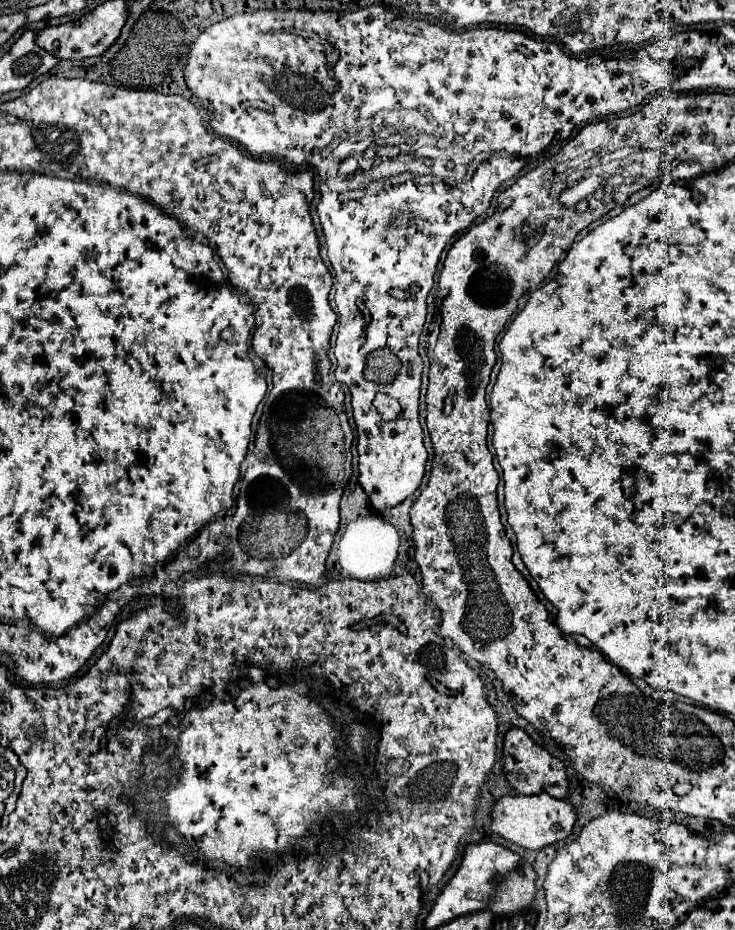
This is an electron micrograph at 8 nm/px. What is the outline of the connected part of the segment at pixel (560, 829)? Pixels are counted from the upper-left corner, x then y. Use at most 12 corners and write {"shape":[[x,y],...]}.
{"shape":[[502,796],[492,832],[540,850],[576,822],[566,800]]}

